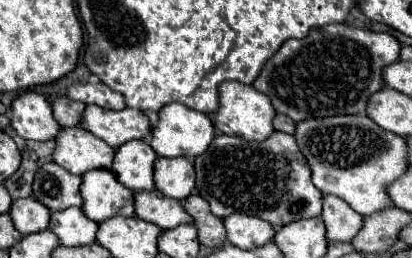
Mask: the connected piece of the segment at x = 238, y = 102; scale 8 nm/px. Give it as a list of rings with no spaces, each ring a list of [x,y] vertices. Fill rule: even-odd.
[[[239,81],[219,83],[217,93],[219,93],[219,107],[211,115],[215,131],[221,131],[225,135],[237,135],[245,141],[263,141],[265,137],[269,137],[269,133],[273,133],[271,121],[273,121],[275,109],[273,105],[269,105],[269,97],[265,97],[251,85],[245,85]]]

